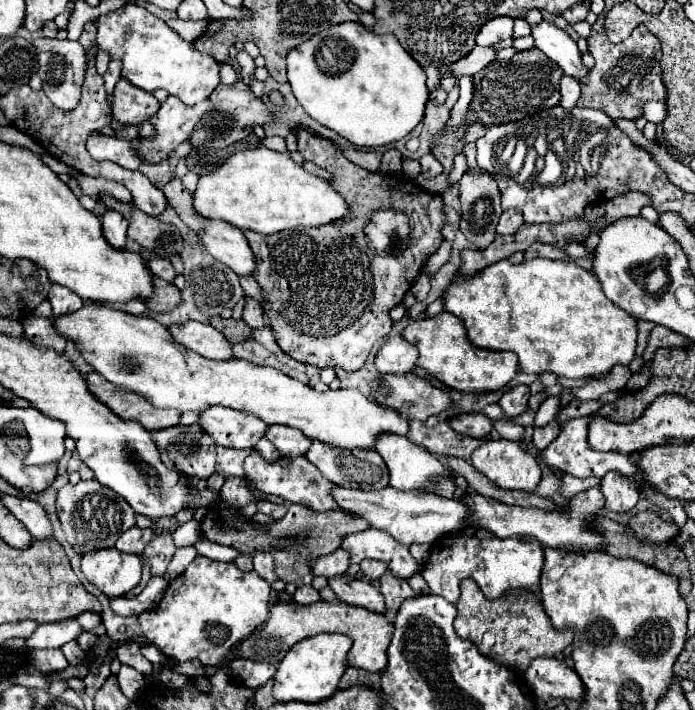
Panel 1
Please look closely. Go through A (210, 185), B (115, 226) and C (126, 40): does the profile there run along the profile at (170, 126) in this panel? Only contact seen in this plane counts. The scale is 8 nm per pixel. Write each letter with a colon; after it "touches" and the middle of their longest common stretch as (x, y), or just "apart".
A: apart
B: apart
C: touches (184, 102)

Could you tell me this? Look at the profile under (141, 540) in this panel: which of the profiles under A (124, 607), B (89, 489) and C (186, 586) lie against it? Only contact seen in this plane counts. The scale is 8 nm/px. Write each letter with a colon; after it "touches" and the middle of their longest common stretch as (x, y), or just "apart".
A: apart
B: touches (122, 533)
C: apart

